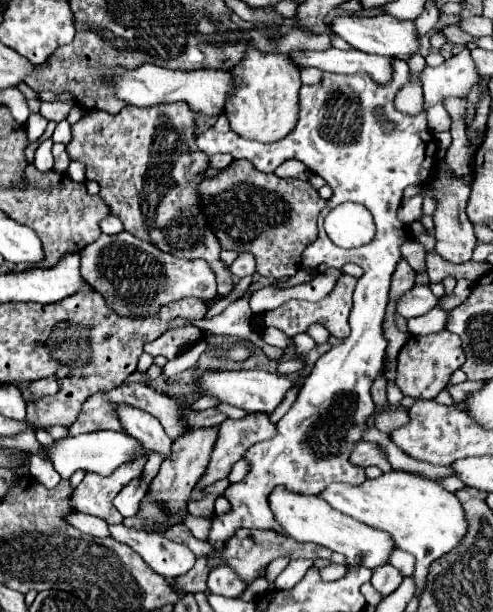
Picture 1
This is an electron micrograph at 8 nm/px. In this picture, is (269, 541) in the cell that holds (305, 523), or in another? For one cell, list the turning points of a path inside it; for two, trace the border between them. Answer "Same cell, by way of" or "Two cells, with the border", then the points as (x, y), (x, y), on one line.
Two cells, with the border (284, 533), (287, 536), (291, 536), (291, 538), (298, 540), (299, 542), (318, 544), (319, 546), (329, 548), (329, 550), (333, 551), (334, 553)

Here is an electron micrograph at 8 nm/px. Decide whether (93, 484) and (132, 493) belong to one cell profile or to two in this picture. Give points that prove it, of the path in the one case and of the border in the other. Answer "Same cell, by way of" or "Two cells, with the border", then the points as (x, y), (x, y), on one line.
Two cells, with the border (124, 518), (117, 508), (113, 506), (113, 500), (127, 484), (142, 477)

